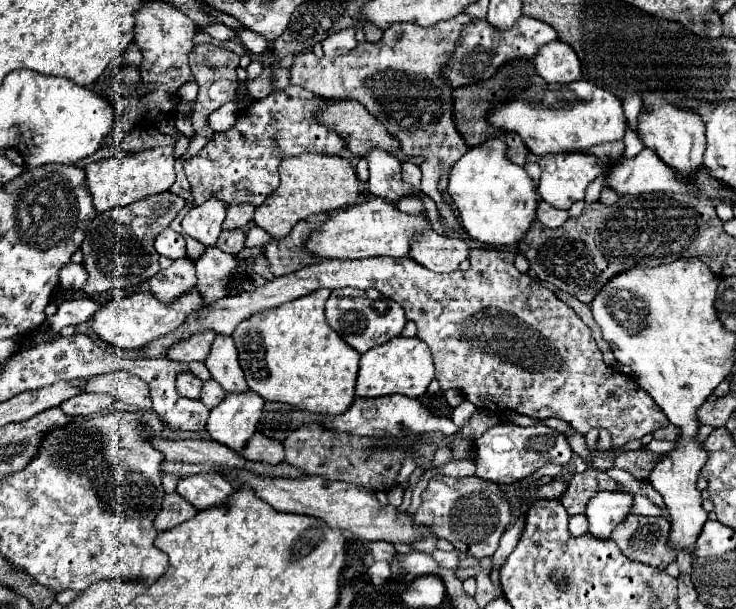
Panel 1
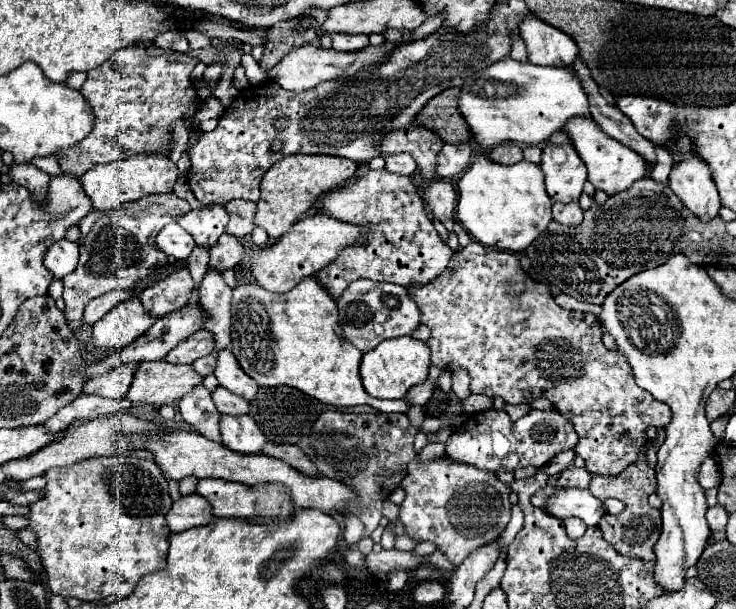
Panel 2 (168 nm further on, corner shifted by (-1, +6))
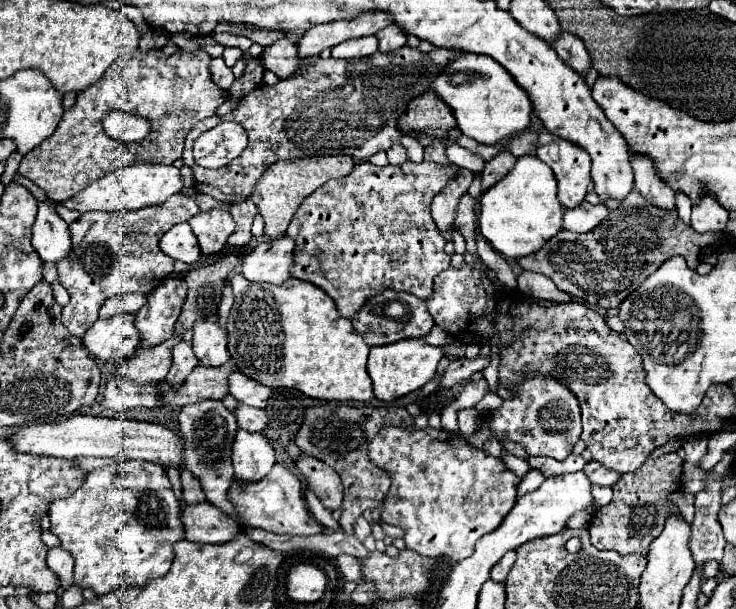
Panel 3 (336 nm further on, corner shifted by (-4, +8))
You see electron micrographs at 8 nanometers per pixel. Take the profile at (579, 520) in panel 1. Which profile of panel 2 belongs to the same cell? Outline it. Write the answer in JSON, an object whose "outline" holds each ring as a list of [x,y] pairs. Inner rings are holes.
{"outline":[[[575,517],[563,521],[563,525],[565,525],[569,537],[581,537],[581,535],[585,533],[585,529],[587,529],[587,525],[583,525],[583,523],[581,523],[579,519],[575,519]]]}

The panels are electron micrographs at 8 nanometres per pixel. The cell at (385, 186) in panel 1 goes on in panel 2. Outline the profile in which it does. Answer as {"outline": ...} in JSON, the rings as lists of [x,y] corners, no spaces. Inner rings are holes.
{"outline":[[[437,179],[437,181],[421,181],[423,191],[419,195],[431,205],[431,211],[435,217],[449,229],[453,231],[455,225],[455,205],[457,205],[457,191],[451,181]]]}

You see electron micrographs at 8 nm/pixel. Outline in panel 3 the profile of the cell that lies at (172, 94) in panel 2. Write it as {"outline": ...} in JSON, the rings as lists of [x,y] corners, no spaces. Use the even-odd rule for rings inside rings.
{"outline":[[[150,49],[146,53],[136,51],[114,59],[114,63],[96,83],[78,93],[76,103],[64,111],[58,129],[38,147],[26,153],[18,173],[44,189],[52,201],[62,203],[64,199],[82,191],[94,179],[108,171],[116,171],[118,167],[134,163],[170,165],[182,155],[184,137],[188,131],[198,121],[212,117],[214,111],[228,99],[228,91],[222,91],[212,83],[208,69],[210,61],[212,57],[206,51],[178,51],[174,57],[168,57],[160,49]],[[112,109],[148,119],[152,127],[148,137],[140,143],[120,143],[106,135],[100,121]]]}

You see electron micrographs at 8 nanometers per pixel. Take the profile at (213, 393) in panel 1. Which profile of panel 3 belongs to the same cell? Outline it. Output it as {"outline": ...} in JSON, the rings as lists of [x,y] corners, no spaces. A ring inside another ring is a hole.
{"outline":[[[238,403],[236,411],[234,411],[236,419],[238,419],[238,427],[240,429],[246,429],[246,431],[264,431],[266,423],[270,423],[266,411],[258,409],[258,407],[250,407],[250,405],[244,405],[244,403]]]}

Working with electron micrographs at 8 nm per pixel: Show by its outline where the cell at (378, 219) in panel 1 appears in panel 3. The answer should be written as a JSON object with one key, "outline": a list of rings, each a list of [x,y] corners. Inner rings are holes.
{"outline":[[[282,235],[280,239],[266,239],[262,243],[258,243],[244,259],[242,263],[242,275],[254,283],[272,283],[272,285],[282,285],[284,281],[288,281],[292,275],[292,267],[294,267],[294,239],[290,239],[288,235]]]}

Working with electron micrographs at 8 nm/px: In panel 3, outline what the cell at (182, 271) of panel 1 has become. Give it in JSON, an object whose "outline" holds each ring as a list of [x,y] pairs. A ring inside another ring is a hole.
{"outline":[[[182,277],[164,279],[152,293],[148,293],[146,307],[136,313],[136,327],[142,335],[140,347],[154,347],[174,333],[174,323],[186,301],[188,285]]]}

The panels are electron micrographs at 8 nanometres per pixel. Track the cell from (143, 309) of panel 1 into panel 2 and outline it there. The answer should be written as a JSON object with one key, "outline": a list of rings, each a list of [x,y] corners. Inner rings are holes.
{"outline":[[[135,297],[131,301],[123,301],[121,305],[113,307],[93,325],[93,345],[103,351],[123,349],[131,345],[131,341],[139,339],[151,325],[155,323]]]}

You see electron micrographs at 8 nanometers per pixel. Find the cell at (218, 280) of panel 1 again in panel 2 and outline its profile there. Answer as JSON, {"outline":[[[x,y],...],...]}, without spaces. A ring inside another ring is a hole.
{"outline":[[[207,271],[199,287],[199,305],[203,305],[203,313],[211,315],[211,323],[203,325],[203,329],[213,335],[215,353],[231,345],[229,301],[231,289],[223,283],[221,273]]]}

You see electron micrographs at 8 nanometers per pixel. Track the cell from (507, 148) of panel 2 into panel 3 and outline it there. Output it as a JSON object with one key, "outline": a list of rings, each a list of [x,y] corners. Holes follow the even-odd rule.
{"outline":[[[502,149],[496,157],[492,157],[482,171],[482,191],[498,183],[498,179],[502,179],[514,167],[514,163],[516,163],[516,157],[508,149]]]}

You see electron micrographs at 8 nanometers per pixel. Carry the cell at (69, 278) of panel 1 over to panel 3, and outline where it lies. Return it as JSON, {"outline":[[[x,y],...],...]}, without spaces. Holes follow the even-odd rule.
{"outline":[[[44,199],[38,203],[38,215],[32,227],[32,245],[42,261],[54,265],[70,255],[70,229],[68,223],[58,217],[56,203],[52,199]]]}

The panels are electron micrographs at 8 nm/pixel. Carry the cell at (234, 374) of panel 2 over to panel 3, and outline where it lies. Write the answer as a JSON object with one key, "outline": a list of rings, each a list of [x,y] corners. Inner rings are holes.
{"outline":[[[234,369],[228,377],[228,387],[230,387],[230,393],[240,401],[240,403],[246,403],[246,405],[252,405],[252,407],[266,407],[266,401],[270,397],[270,389],[260,385],[258,381],[254,379],[248,379],[242,371]]]}

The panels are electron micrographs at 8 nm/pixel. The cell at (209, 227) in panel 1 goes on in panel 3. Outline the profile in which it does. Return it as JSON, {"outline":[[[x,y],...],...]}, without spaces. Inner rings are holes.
{"outline":[[[224,209],[200,211],[192,219],[188,219],[188,225],[198,237],[198,243],[204,255],[218,253],[226,245],[226,239],[230,237],[230,233],[234,231],[234,219]]]}

